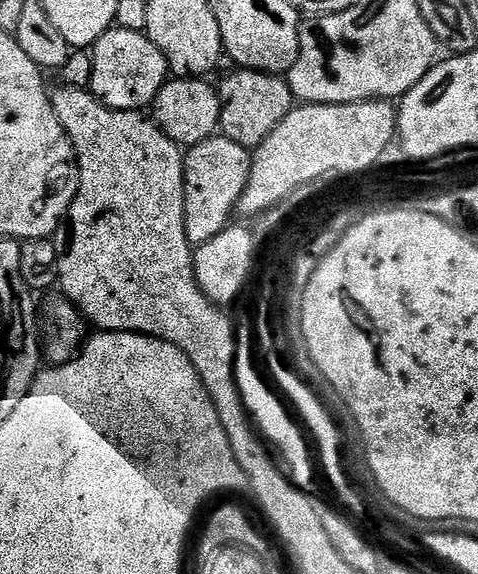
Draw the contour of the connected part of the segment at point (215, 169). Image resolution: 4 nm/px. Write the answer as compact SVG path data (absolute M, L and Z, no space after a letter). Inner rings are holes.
M217 133L187 148L184 156L184 224L189 241L199 245L218 237L229 226L238 201L250 181L252 151Z

